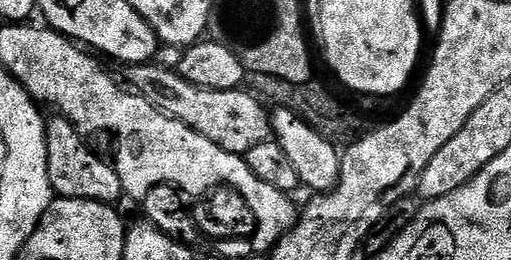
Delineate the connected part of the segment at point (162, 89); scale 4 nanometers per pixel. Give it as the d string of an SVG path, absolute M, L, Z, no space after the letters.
M158 64L126 65L125 74L129 77L128 85L142 98L149 99L158 107L164 108L169 117L178 118L195 132L207 136L227 152L245 155L248 150L270 141L271 114L261 107L257 98L252 98L245 88L236 90L208 90L191 84L181 77L176 69L164 70Z

